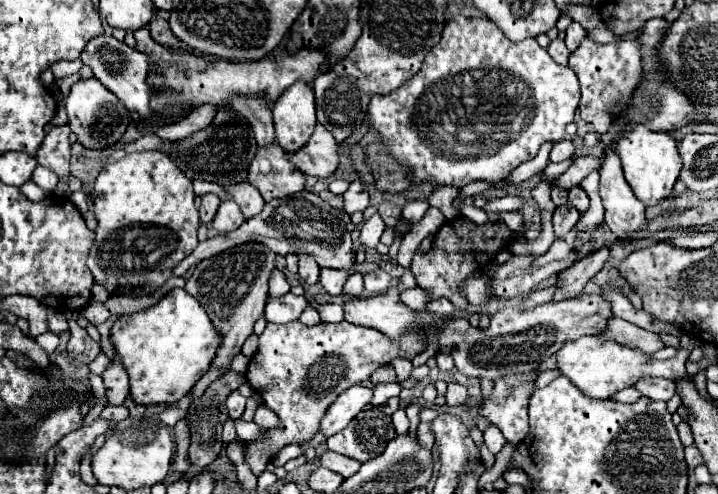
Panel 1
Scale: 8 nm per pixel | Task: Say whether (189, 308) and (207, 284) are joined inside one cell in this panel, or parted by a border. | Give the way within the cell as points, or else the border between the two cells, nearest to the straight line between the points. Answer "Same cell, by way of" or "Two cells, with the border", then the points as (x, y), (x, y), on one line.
Two cells, with the border (183, 288), (185, 292), (193, 295), (200, 302), (200, 305), (207, 312), (209, 320), (211, 320), (213, 326), (220, 334)

